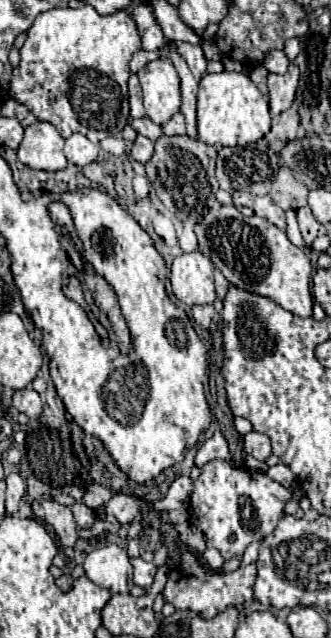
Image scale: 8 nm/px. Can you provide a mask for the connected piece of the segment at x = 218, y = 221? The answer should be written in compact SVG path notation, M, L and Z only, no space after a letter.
M220 205L218 209L210 209L202 215L194 233L198 237L200 251L210 257L230 285L268 297L298 317L312 317L314 299L310 293L310 257L306 251L290 243L286 231L258 215L244 217L234 205Z

